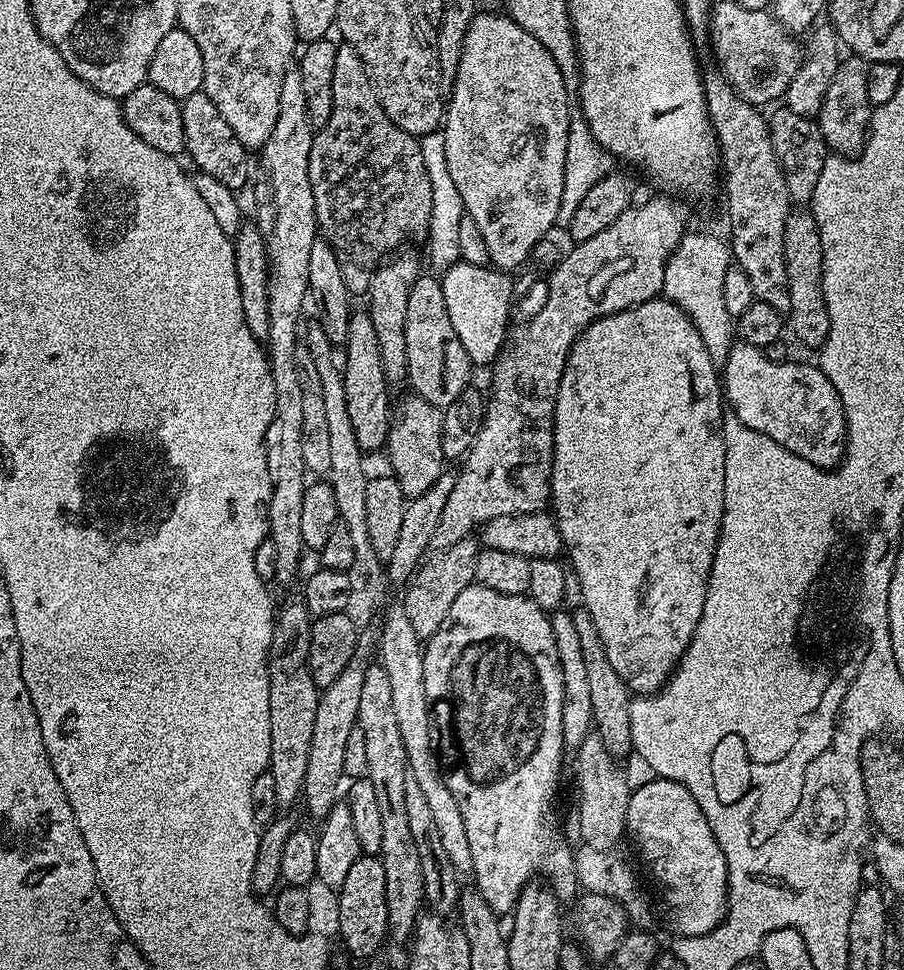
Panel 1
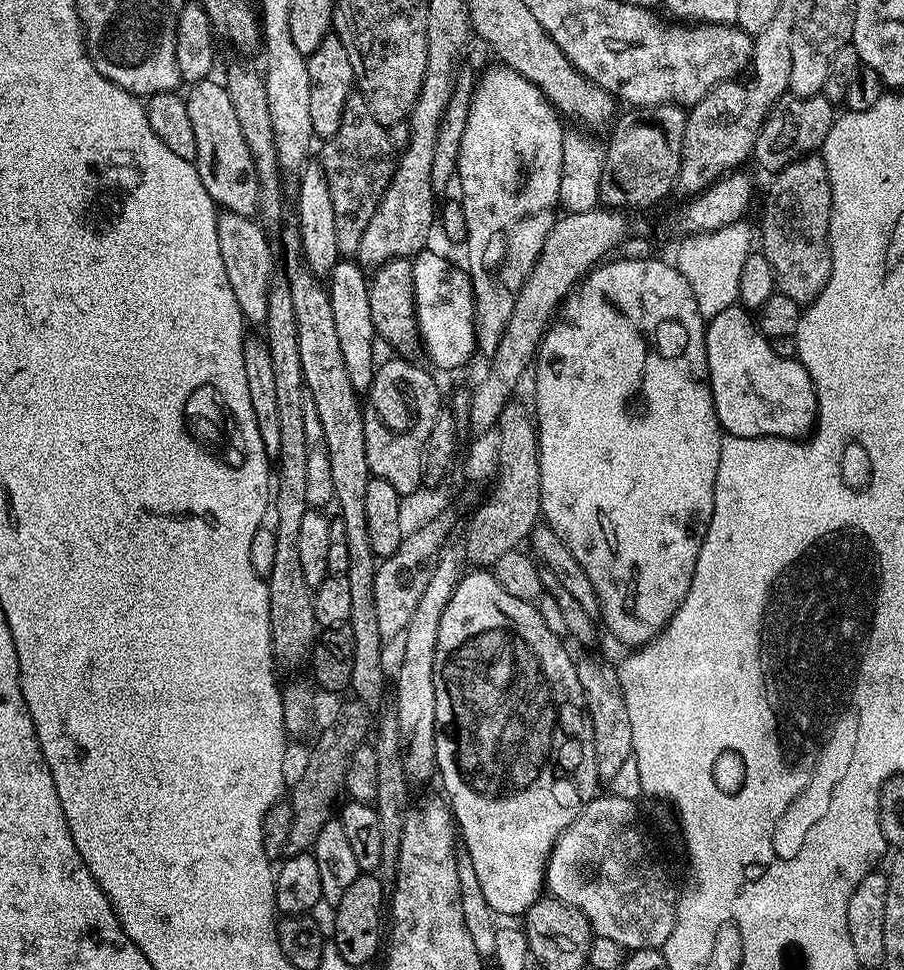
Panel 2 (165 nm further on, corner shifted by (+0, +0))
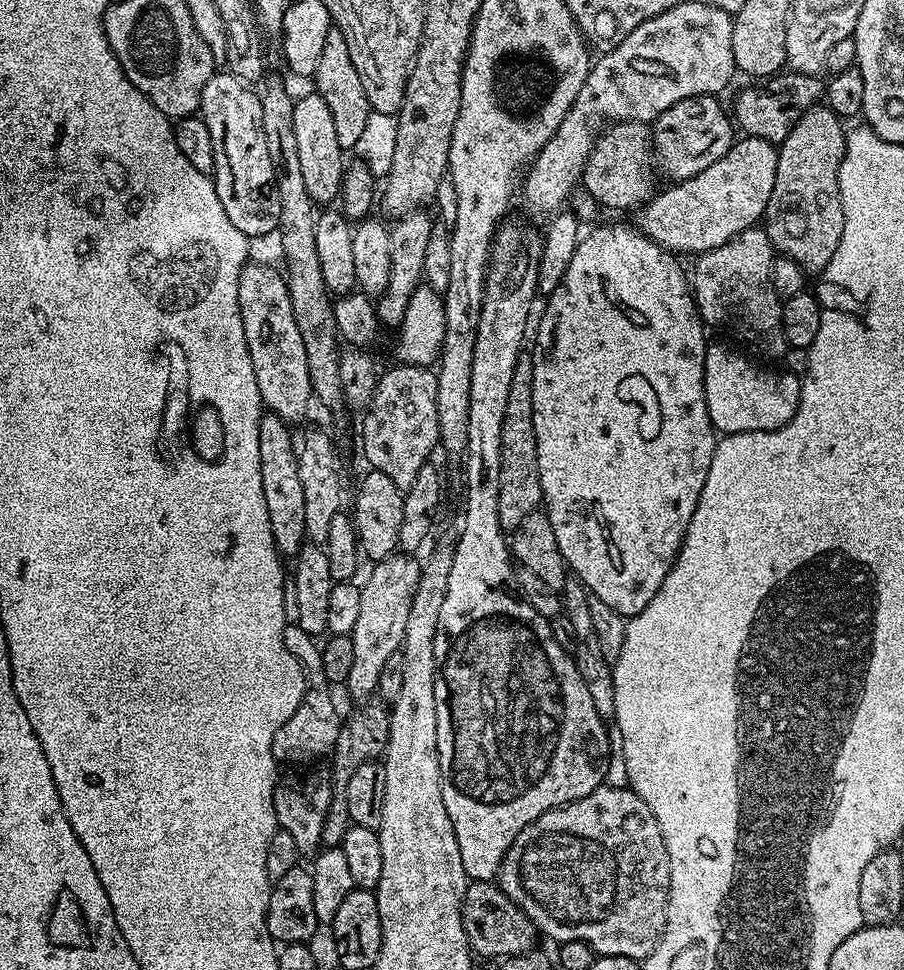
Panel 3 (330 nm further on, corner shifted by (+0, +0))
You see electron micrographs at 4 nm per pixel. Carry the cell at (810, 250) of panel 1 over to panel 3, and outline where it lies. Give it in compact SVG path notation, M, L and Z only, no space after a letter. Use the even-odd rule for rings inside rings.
M817 106L803 112L798 118L798 122L790 130L790 134L778 145L778 174L774 174L774 191L770 194L770 202L766 206L762 217L762 227L770 238L773 249L781 256L789 256L794 262L798 262L804 267L805 273L823 273L824 268L834 258L834 250L838 250L838 242L842 242L842 226L844 225L844 215L842 214L842 202L840 201L840 183L838 174L840 173L840 163L844 157L844 142L846 139L846 128L843 128L841 117L835 116L827 106Z

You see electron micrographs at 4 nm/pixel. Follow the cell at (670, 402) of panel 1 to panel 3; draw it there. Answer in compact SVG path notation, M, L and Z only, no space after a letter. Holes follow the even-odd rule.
M604 224L604 225L602 225L602 226L601 226L601 228L596 228L596 229L594 229L594 230L593 230L593 232L588 232L588 231L585 231L585 232L584 232L584 233L583 233L583 235L581 235L581 236L580 236L580 238L579 238L579 244L578 244L578 246L577 246L577 248L576 248L576 249L575 249L575 250L574 250L574 256L573 256L573 257L572 257L572 259L571 259L571 261L570 261L570 266L568 266L568 267L567 267L567 269L566 269L566 274L565 274L565 276L564 276L564 277L563 277L563 278L562 278L562 280L561 280L561 284L560 284L560 285L559 285L559 286L557 286L557 289L556 289L556 290L554 290L554 292L553 292L553 293L550 293L550 294L548 294L548 295L547 295L547 296L546 296L546 302L548 302L548 305L546 305L546 306L545 306L545 308L544 308L544 313L542 313L542 314L541 314L541 316L540 316L540 325L538 325L538 326L537 326L537 328L536 328L536 325L535 325L535 328L534 328L534 336L535 336L535 332L536 332L536 352L535 352L535 351L533 351L533 352L532 352L532 353L531 353L531 358L532 358L532 369L533 369L533 370L534 370L534 390L533 390L533 391L532 391L532 401L533 401L533 402L534 402L534 434L535 434L535 435L536 435L536 441L537 441L537 442L538 442L538 470L539 470L539 471L540 471L540 485L541 485L541 486L542 486L542 508L543 508L543 511L545 511L545 512L547 512L547 513L548 513L548 517L549 517L549 518L550 518L550 526L554 526L554 539L556 539L556 540L557 540L557 541L558 541L558 550L562 550L562 558L563 558L563 559L564 559L564 563L565 563L565 564L567 564L567 565L568 565L568 567L569 567L569 569L570 569L570 572L571 572L571 575L572 575L572 576L573 576L573 577L575 577L575 579L577 579L577 580L579 580L579 581L580 581L580 583L581 583L581 584L583 584L583 585L584 585L584 587L585 587L585 588L587 588L587 589L588 589L588 591L589 591L589 593L591 593L591 595L593 595L593 596L597 596L597 597L598 597L598 598L599 598L599 599L600 599L600 600L601 600L601 601L602 601L602 602L606 602L606 606L610 606L610 610L614 610L614 611L615 611L615 612L616 612L616 613L617 613L617 614L618 614L618 615L619 615L619 616L622 616L622 617L625 617L625 618L631 618L631 617L633 617L633 616L637 616L637 615L638 615L638 614L639 614L639 612L641 612L641 611L642 611L642 609L643 609L643 608L645 608L645 607L646 607L646 606L650 606L650 602L651 602L651 601L652 601L652 599L653 599L653 598L654 598L654 594L658 594L658 590L659 590L659 589L660 589L660 587L661 587L661 586L662 586L662 582L666 582L666 574L670 574L670 570L671 570L671 569L672 569L672 567L673 567L673 566L674 566L674 562L675 562L675 561L676 561L676 555L678 555L678 553L679 553L679 552L680 552L680 544L681 544L681 542L682 542L682 541L684 541L684 535L685 535L685 534L686 534L686 530L687 530L687 529L688 529L688 527L689 527L689 526L690 526L690 518L694 518L694 514L695 514L695 513L696 513L696 507L697 507L697 506L698 506L698 498L699 498L699 497L700 497L700 495L701 495L701 494L702 494L702 486L706 486L706 474L710 474L710 462L711 462L711 461L712 461L712 459L713 459L713 458L714 458L714 450L715 450L715 449L716 449L716 441L717 441L717 439L718 439L718 433L717 433L717 431L716 431L716 429L715 429L715 428L713 428L713 426L712 426L712 423L711 423L711 422L710 422L710 414L709 414L709 413L708 413L708 411L707 411L707 410L706 410L706 394L705 394L705 393L704 393L704 353L705 353L705 351L706 351L706 339L705 339L705 340L704 340L704 332L705 332L705 333L706 333L706 325L705 325L705 323L704 323L704 321L703 321L703 320L701 320L701 319L700 319L700 312L699 312L699 310L697 310L697 309L696 309L696 297L695 297L695 296L693 296L693 295L692 295L692 289L691 289L691 287L690 287L690 280L689 280L689 277L688 277L688 276L687 276L687 275L686 275L686 268L683 268L683 266L682 266L682 265L680 265L680 264L679 264L679 262L678 262L678 261L676 261L676 260L679 260L679 259L677 259L677 257L676 257L676 256L675 256L675 255L673 255L673 253L671 253L671 252L669 252L669 251L668 251L668 249L667 249L667 248L664 248L664 247L663 247L663 246L662 246L662 245L661 245L661 244L656 244L656 243L654 243L654 241L653 241L653 240L652 240L652 239L650 239L650 238L649 238L649 237L648 237L648 236L645 236L645 235L644 235L644 233L643 233L643 232L641 232L641 231L640 231L640 229L639 229L639 227L636 227L636 226L632 226L632 228L627 228L627 226L626 226L626 225L624 225L624 224Z

